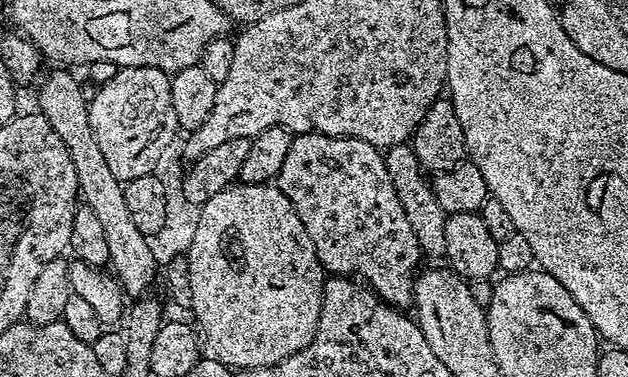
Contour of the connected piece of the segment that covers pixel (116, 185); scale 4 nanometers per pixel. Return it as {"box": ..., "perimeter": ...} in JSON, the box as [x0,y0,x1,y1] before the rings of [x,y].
{"box":[37,67,160,299],"perimeter":[[[58,67],[58,70],[47,79],[42,85],[42,90],[38,93],[37,108],[52,123],[52,127],[69,151],[70,158],[76,167],[76,175],[81,192],[84,194],[85,204],[92,211],[96,211],[96,216],[100,218],[100,223],[104,223],[104,236],[108,242],[108,262],[113,276],[119,286],[127,294],[131,293],[131,298],[138,299],[150,289],[150,284],[154,281],[154,276],[159,276],[160,261],[154,258],[154,249],[151,238],[145,237],[132,219],[132,214],[128,212],[128,203],[124,199],[124,185],[112,175],[108,163],[104,163],[104,155],[100,152],[100,143],[96,143],[96,135],[90,126],[90,107],[87,94],[82,94],[82,85],[70,73],[66,67]]]}

